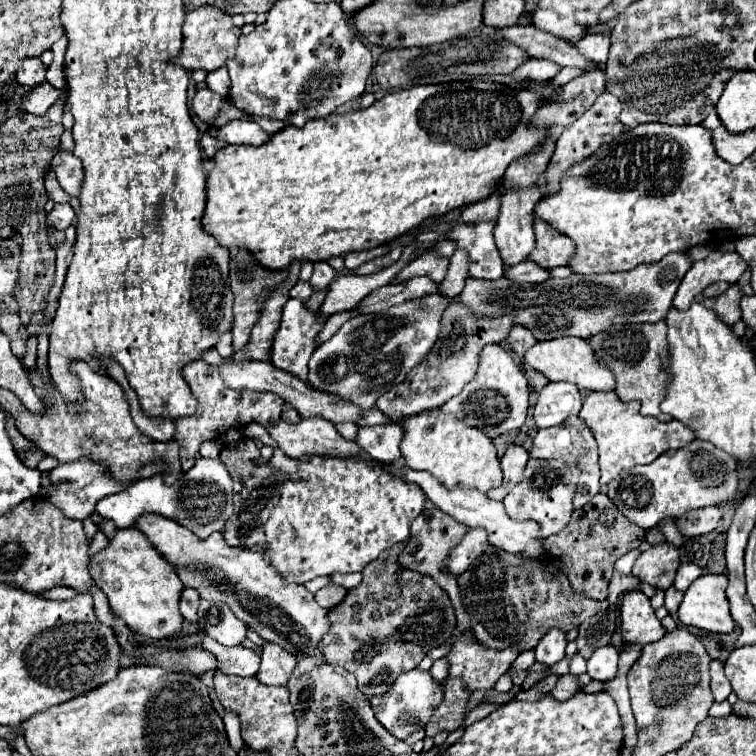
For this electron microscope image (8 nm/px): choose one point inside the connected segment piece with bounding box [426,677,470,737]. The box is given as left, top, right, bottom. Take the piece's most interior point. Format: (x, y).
(450, 715)

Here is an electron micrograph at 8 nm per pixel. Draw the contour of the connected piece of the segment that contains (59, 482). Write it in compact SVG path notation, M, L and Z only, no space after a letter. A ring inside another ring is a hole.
M82 459L82 461L74 461L74 463L60 463L58 467L54 467L50 471L50 489L42 491L42 497L52 503L54 507L58 507L62 513L68 515L68 519L86 519L94 513L96 503L112 493L122 491L122 487L130 485L130 483L120 483L116 479L112 479L108 475L106 469L102 469L98 463L94 463L92 459Z

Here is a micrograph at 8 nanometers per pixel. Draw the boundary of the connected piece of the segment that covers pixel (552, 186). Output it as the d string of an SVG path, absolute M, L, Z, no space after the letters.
M604 91L596 99L596 103L578 121L574 121L570 127L564 127L564 131L560 133L560 137L556 141L556 151L554 151L552 163L546 169L546 191L544 191L544 195L552 195L554 191L558 191L558 183L560 183L562 175L570 167L574 167L574 163L582 163L582 159L594 155L594 151L598 151L598 147L602 147L602 143L612 143L612 139L624 131L624 125L620 123L620 111L622 111L620 99Z

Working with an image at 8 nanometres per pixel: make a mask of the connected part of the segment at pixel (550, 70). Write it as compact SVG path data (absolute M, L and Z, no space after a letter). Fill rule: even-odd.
M528 59L518 71L512 73L514 81L550 81L560 71L558 65L544 59Z

